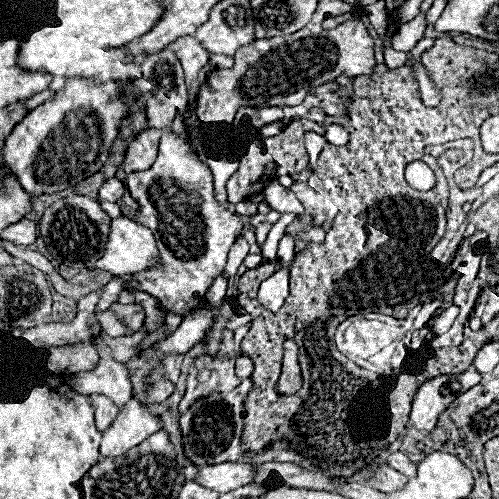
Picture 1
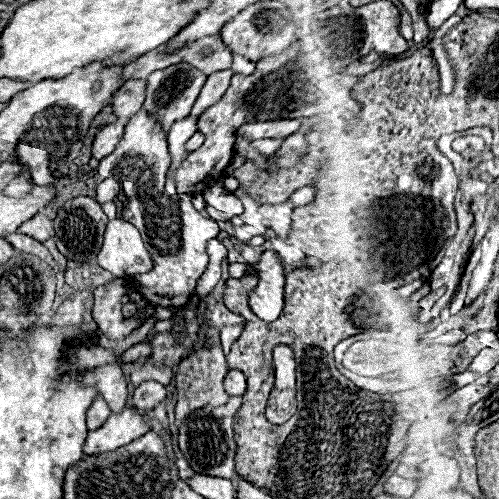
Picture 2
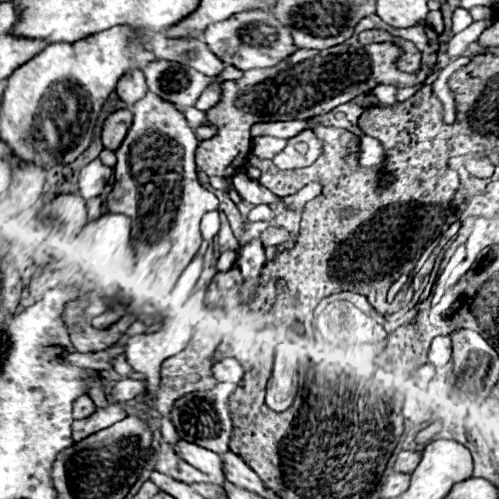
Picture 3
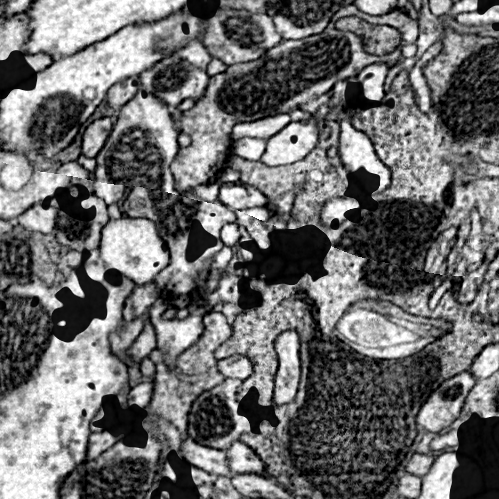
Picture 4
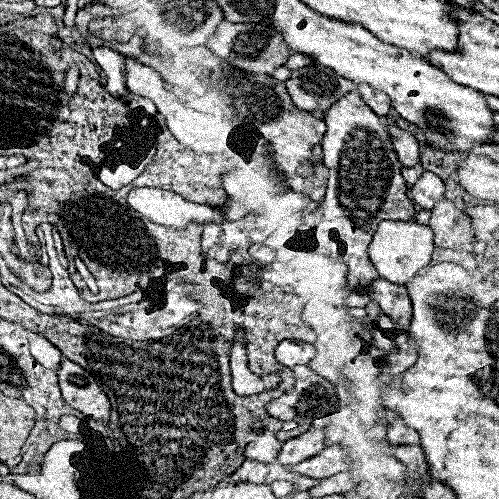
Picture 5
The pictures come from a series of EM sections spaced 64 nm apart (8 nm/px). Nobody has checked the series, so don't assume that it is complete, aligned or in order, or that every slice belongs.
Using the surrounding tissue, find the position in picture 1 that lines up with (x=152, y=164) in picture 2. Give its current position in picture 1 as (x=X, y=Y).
(x=194, y=180)

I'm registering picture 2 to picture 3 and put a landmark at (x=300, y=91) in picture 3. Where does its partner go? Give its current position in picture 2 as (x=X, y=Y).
(x=303, y=85)

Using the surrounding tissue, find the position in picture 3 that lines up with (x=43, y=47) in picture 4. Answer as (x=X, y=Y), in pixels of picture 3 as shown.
(x=47, y=29)

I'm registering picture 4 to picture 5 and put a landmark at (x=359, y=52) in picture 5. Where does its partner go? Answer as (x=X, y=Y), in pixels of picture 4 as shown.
(x=138, y=44)

